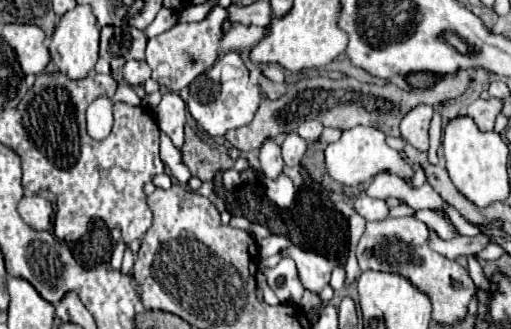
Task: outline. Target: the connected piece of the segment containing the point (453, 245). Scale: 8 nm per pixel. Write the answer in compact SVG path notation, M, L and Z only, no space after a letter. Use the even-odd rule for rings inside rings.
M430 229L430 239L428 239L428 245L432 251L438 251L442 255L456 255L462 257L462 255L476 255L480 249L484 249L488 245L488 237L486 235L478 235L478 237L462 237L462 235L456 235L454 239L440 239L436 235L436 231Z

